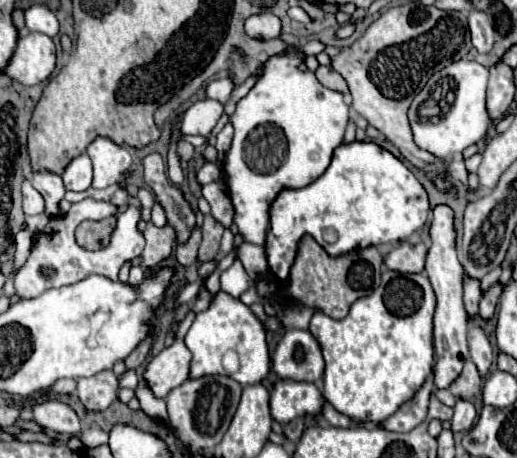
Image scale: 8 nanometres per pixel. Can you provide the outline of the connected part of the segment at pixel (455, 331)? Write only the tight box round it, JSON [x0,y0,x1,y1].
[426,206,468,390]

